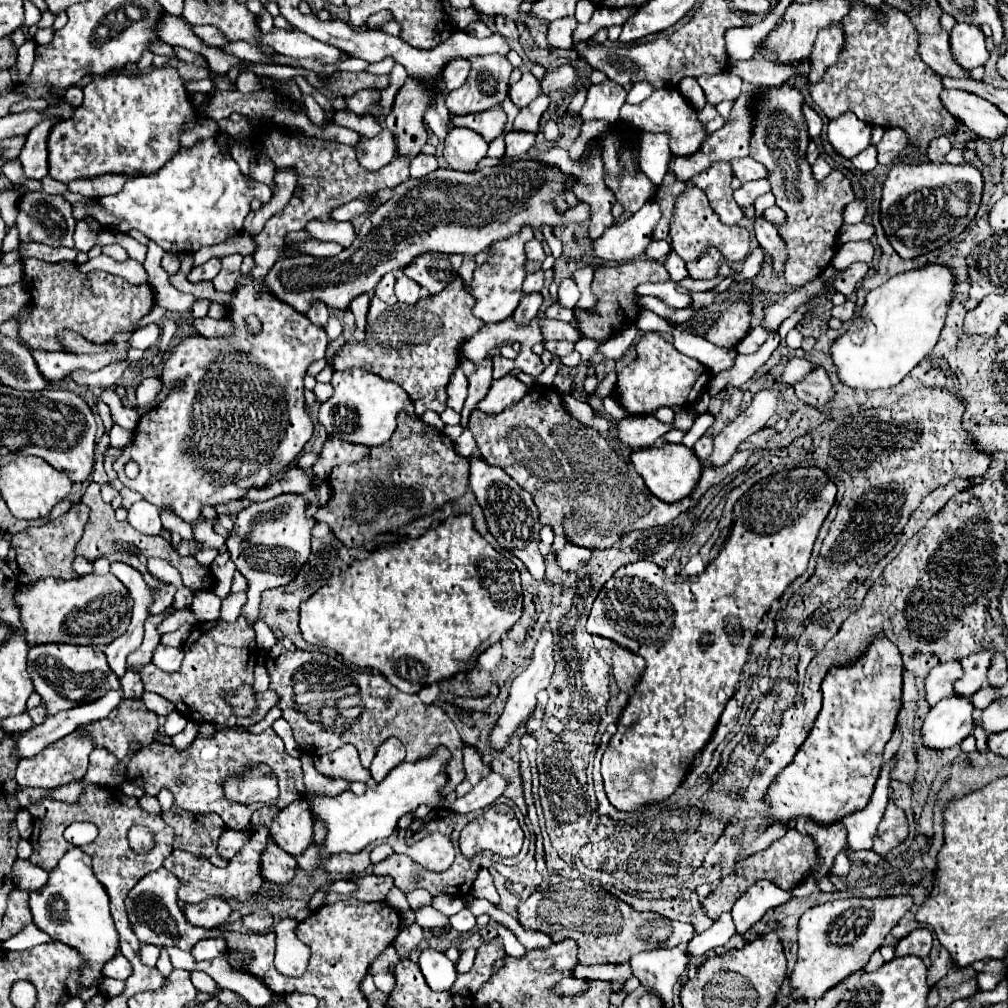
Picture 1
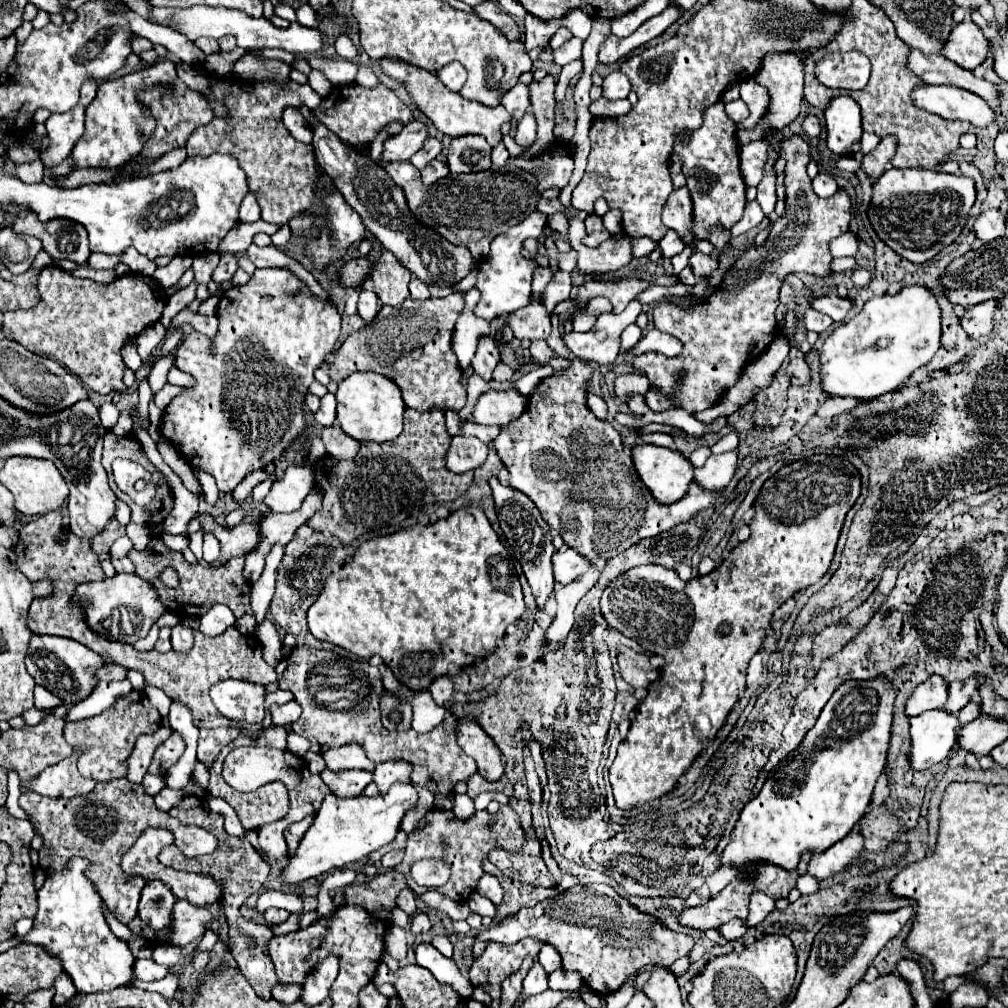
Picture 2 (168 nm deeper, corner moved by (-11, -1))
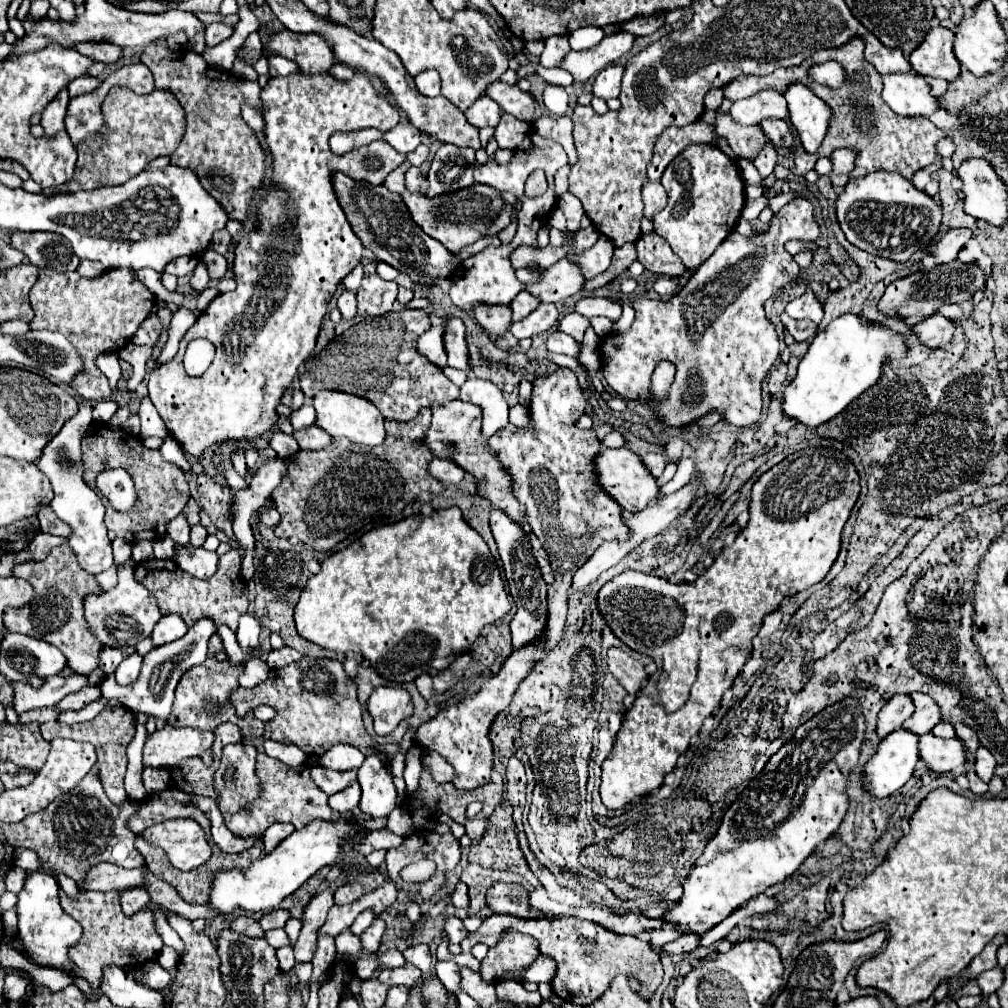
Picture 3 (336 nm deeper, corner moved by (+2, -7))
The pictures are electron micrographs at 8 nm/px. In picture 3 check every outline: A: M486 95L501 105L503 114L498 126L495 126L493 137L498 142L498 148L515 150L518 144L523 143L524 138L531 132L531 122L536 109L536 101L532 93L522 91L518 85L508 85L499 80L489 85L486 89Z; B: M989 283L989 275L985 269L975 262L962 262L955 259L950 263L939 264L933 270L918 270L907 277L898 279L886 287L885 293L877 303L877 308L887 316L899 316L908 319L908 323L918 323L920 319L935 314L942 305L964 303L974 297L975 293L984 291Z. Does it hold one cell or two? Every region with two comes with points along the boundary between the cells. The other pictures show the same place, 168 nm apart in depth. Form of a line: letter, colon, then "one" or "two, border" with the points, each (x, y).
A: two, border (503, 112), (508, 112), (529, 124)
B: one

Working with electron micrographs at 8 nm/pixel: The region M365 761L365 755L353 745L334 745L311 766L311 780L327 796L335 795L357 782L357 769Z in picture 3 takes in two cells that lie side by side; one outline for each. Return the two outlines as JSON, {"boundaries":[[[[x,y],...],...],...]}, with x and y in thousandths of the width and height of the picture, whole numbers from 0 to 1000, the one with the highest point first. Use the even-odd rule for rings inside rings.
{"boundaries":[[[[335,738],[318,749],[313,758],[332,765],[347,765],[356,763],[361,755],[362,749],[350,739]]],[[[315,758],[309,760],[308,769],[309,774],[312,774],[313,780],[324,790],[341,785],[341,783],[345,783],[347,779],[350,779],[351,776],[354,776],[354,764],[332,765]]]]}

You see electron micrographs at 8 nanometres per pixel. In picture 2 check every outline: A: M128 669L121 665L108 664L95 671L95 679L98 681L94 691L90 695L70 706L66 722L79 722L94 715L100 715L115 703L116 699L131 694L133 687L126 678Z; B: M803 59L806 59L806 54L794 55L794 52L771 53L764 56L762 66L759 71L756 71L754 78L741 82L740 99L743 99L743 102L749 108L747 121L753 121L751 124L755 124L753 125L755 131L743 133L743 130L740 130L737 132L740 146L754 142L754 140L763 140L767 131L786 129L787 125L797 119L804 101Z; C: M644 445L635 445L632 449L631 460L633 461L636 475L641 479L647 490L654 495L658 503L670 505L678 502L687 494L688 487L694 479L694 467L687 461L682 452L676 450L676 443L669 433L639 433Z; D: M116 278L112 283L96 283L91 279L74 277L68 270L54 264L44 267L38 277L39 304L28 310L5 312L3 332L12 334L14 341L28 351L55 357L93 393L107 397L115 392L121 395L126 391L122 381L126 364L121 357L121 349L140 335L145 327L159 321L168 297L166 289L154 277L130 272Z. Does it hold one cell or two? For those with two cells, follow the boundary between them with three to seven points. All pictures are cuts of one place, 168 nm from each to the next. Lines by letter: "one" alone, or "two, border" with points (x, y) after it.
A: two, border (126, 678), (120, 680), (100, 680), (98, 682)
B: two, border (754, 78), (767, 89), (766, 93), (769, 97), (766, 112), (754, 123)
C: two, border (645, 443), (660, 446), (674, 449)
D: one

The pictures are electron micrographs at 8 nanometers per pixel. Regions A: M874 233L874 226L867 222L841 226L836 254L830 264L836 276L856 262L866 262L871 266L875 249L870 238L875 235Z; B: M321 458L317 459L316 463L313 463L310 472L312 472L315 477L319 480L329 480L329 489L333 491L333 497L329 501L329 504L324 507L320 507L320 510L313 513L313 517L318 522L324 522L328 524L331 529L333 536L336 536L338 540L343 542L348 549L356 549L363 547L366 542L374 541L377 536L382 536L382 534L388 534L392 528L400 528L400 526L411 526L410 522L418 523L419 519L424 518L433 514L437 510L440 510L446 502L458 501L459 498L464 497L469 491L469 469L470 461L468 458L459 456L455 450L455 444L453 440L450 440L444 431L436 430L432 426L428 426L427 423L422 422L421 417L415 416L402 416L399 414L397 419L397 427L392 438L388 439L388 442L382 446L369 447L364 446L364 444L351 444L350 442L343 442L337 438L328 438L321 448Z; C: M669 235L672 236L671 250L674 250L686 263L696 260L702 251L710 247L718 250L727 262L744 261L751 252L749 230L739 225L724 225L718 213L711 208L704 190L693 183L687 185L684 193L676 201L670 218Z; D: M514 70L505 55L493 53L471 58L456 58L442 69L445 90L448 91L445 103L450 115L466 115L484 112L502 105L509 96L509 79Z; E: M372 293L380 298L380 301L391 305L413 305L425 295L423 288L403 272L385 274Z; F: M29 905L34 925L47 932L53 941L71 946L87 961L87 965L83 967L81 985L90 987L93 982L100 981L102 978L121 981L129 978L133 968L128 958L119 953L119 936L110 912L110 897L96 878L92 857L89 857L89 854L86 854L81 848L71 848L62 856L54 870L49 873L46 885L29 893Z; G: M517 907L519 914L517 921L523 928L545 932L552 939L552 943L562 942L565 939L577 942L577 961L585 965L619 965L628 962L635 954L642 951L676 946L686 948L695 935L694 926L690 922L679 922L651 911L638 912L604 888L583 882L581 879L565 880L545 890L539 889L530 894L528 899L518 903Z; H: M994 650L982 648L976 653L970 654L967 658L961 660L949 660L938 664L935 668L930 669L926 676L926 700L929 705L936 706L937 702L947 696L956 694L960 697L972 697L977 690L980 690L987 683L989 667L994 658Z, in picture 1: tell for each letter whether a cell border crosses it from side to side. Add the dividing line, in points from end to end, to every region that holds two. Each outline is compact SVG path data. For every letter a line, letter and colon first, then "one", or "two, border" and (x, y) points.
A: two, border (869, 239), (847, 241), (838, 246)
B: two, border (371, 447), (363, 459), (355, 463), (337, 465), (328, 474), (329, 479)
C: one
D: two, border (470, 58), (470, 69), (466, 79), (461, 85), (448, 92)
E: two, border (395, 273), (394, 292), (398, 302)
F: two, border (118, 953), (101, 968), (102, 977)
G: one
H: two, border (961, 661), (960, 665), (963, 668), (963, 673), (953, 684), (952, 689), (954, 691)

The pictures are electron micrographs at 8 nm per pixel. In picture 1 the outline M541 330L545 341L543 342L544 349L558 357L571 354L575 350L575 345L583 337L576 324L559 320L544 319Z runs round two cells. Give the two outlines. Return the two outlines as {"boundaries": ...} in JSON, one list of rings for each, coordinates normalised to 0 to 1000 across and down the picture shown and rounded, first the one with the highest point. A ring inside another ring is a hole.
{"boundaries":[[[[540,316],[537,320],[537,327],[540,338],[563,338],[572,342],[578,334],[571,321],[555,317]]],[[[541,338],[539,339],[540,346],[544,349],[548,349],[550,353],[558,354],[563,353],[568,347],[570,347],[570,341],[563,338]]]]}

